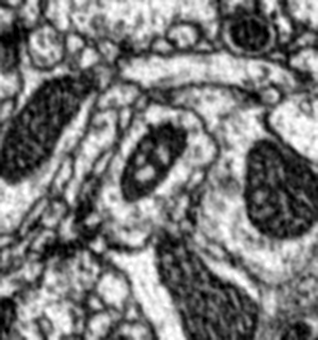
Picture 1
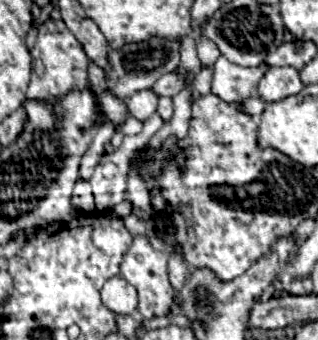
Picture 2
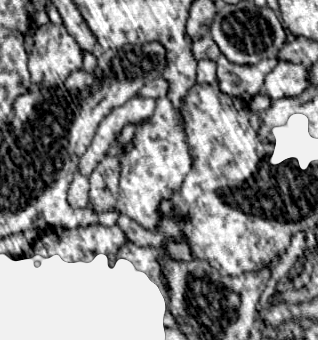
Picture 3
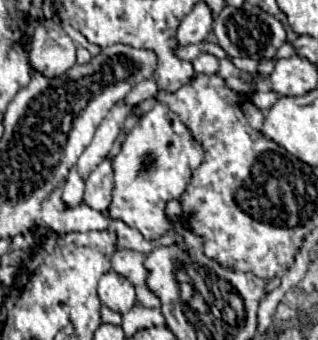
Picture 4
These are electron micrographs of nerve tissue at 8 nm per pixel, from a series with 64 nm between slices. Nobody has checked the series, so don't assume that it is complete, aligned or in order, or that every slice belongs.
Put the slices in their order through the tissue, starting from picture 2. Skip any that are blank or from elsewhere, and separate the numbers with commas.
2, 3, 4, 1

